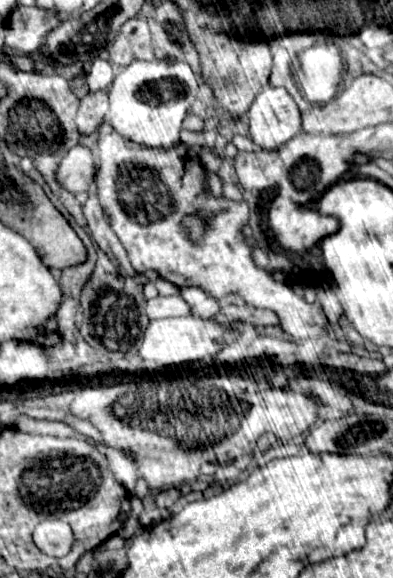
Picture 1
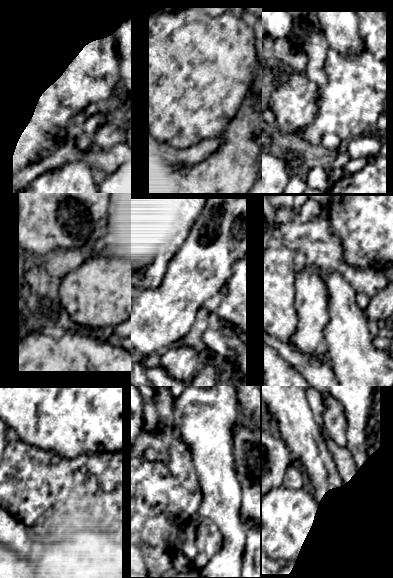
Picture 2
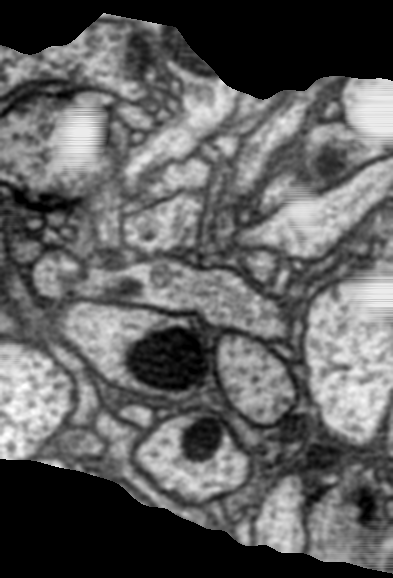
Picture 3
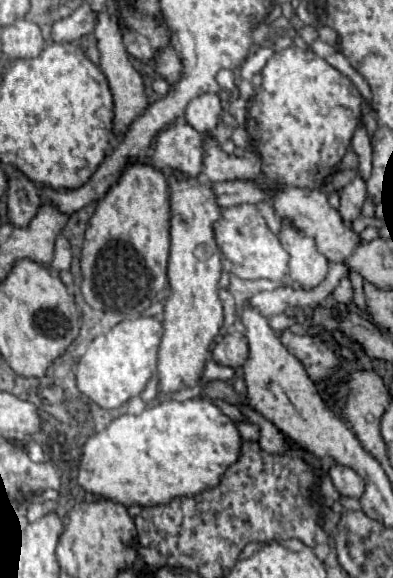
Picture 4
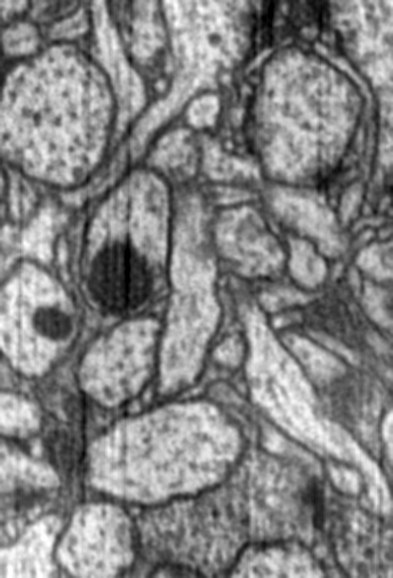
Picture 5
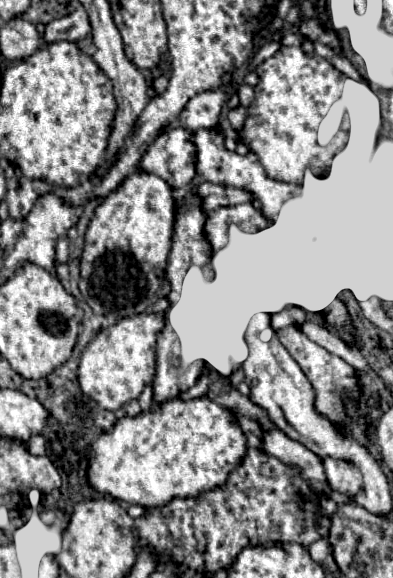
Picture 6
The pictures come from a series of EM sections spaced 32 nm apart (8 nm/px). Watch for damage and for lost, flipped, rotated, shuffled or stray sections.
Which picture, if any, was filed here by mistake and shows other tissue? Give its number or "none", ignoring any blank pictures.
1

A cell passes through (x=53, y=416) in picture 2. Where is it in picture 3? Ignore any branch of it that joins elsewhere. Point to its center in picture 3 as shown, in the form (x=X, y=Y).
(x=350, y=344)

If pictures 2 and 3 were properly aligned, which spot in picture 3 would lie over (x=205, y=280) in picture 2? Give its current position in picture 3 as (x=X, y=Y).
(x=173, y=272)

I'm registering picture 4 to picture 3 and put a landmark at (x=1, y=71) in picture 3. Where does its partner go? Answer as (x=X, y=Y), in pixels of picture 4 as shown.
(x=373, y=56)

